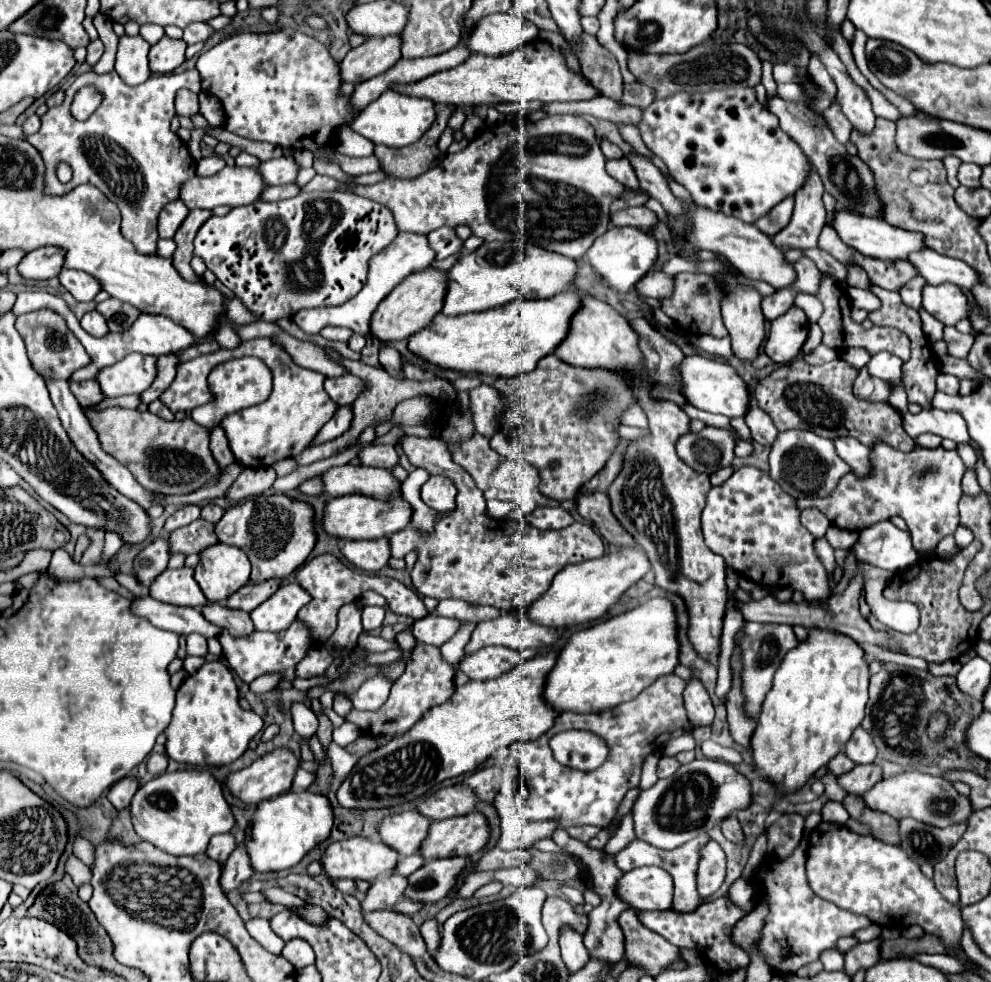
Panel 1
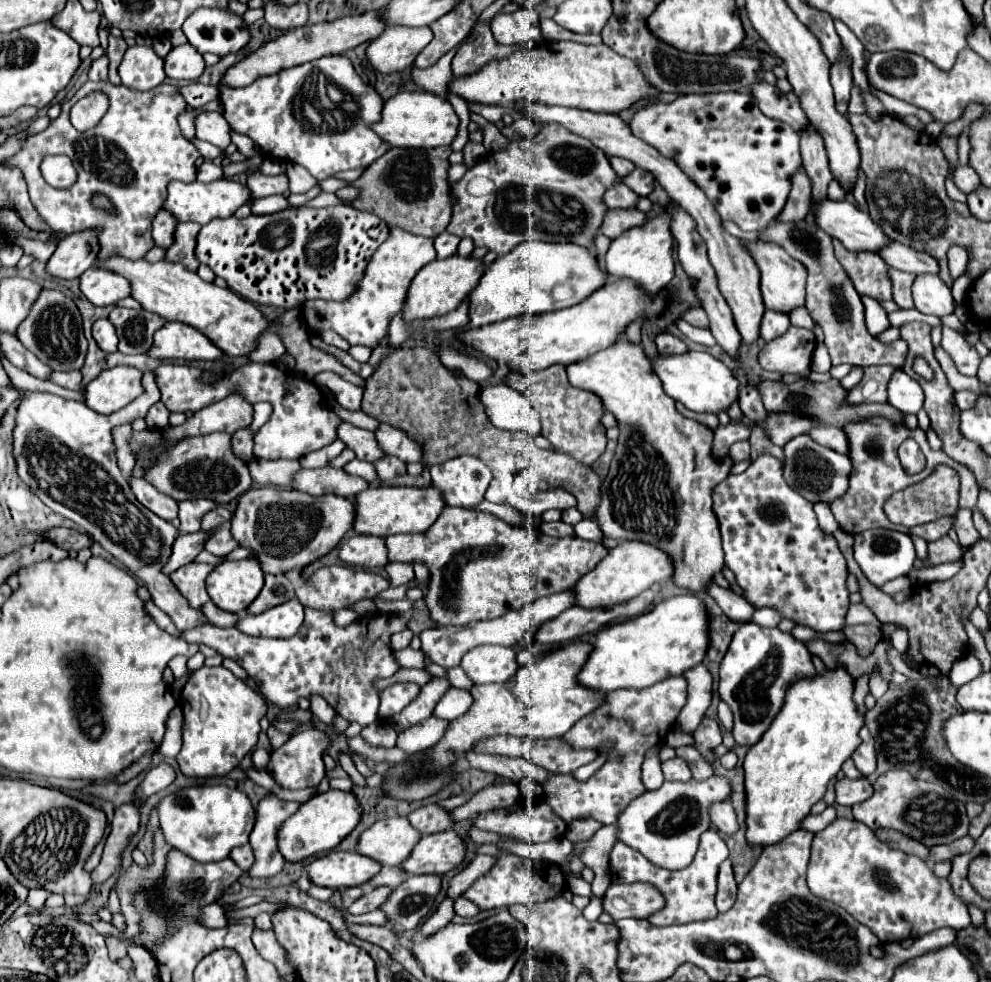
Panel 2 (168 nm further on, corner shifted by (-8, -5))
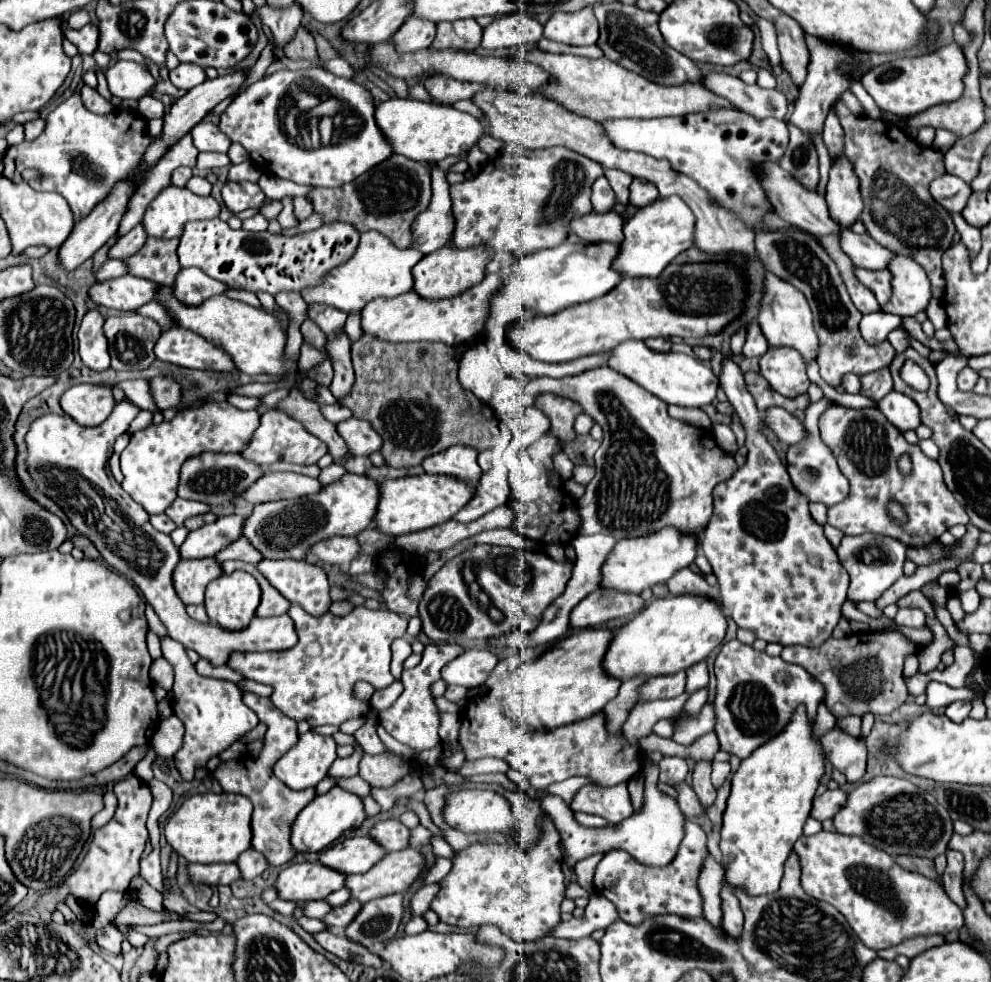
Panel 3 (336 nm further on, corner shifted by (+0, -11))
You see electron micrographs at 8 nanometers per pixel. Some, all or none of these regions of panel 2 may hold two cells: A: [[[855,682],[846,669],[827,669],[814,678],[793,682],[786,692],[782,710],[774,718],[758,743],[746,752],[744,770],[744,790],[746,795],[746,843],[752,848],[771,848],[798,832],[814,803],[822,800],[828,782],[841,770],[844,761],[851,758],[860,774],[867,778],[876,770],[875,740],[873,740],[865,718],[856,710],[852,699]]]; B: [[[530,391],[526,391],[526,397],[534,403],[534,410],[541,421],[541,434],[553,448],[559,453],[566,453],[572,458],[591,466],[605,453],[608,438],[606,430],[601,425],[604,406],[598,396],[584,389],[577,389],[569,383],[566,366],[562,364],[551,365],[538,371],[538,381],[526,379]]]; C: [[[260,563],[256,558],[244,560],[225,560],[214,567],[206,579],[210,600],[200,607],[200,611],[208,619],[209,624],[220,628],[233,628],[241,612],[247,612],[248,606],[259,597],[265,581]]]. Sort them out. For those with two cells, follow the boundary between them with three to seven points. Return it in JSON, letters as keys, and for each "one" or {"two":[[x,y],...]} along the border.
{"A":{"two":[[864,723],[858,731],[860,741],[851,757]]},"B":"one","C":{"two":[[210,600],[225,611],[238,614]]}}

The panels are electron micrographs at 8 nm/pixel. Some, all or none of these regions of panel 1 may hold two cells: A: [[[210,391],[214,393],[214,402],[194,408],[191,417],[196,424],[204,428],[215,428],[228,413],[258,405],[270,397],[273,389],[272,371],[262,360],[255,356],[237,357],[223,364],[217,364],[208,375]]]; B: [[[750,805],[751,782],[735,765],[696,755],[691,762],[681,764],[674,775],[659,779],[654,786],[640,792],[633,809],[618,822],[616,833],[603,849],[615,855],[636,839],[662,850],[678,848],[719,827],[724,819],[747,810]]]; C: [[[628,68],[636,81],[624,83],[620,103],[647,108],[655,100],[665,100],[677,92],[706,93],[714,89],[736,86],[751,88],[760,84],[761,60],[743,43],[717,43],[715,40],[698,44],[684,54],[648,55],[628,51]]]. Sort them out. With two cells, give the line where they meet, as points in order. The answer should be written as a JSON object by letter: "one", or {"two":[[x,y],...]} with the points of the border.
{"A":"one","B":{"two":[[632,810],[634,832],[637,838]]},"C":{"two":[[636,81],[647,85],[654,94],[655,99]]}}

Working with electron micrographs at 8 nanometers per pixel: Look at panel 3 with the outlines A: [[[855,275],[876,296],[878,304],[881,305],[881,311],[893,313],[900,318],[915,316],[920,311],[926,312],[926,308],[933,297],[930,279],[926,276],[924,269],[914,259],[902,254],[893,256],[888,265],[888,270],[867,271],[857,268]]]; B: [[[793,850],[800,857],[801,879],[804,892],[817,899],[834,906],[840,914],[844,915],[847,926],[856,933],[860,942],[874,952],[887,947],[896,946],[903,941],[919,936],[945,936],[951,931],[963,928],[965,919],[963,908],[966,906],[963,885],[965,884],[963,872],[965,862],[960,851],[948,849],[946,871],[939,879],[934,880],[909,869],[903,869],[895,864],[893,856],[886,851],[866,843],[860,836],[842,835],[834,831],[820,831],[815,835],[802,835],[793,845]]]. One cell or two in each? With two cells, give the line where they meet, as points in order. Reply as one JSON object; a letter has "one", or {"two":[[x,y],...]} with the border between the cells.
{"A":{"two":[[888,269],[892,276],[892,291],[888,302],[881,306]]},"B":{"two":[[941,883],[945,894],[962,908]]}}

